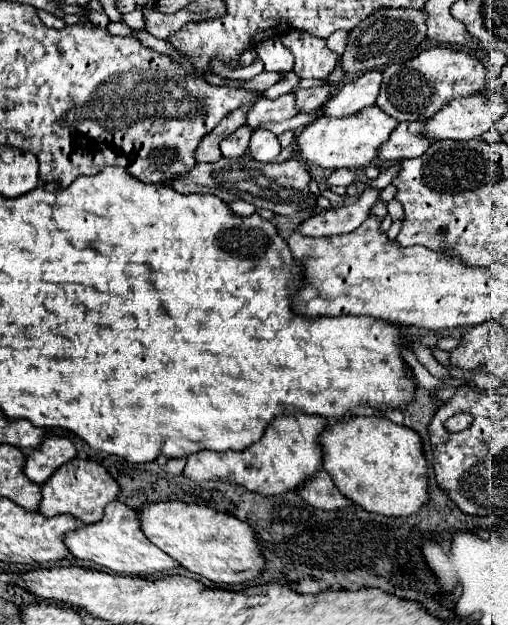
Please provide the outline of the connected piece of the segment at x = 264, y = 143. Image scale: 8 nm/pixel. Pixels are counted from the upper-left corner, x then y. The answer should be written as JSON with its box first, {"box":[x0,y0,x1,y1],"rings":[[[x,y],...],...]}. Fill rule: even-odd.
{"box":[250,129,280,163],"rings":[[[258,129],[256,133],[252,133],[252,139],[250,139],[250,153],[256,161],[262,161],[262,163],[270,163],[274,161],[274,157],[280,153],[280,141],[278,137],[272,133],[272,131],[266,131],[266,129]]]}

